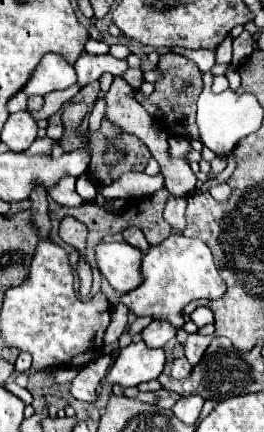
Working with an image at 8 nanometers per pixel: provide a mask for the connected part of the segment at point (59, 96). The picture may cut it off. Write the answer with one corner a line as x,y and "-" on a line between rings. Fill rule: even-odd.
74,84
74,86
66,88
66,90
56,90
56,92
46,94
46,96
44,96
44,106
42,106
40,110
36,110
36,112
30,112
32,118
36,118
36,120
50,118
50,116
56,114
56,112
60,110
60,106
62,106
64,102
68,102
68,100
70,100
78,90
80,90
80,88

